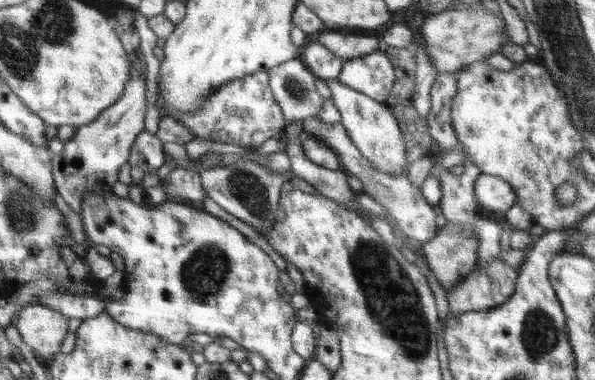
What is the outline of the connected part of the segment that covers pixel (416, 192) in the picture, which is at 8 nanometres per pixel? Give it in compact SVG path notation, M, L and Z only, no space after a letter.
M307 117L304 124L304 130L309 138L320 138L328 144L332 149L337 150L338 158L340 158L341 167L345 167L349 175L356 176L362 181L364 187L364 194L369 195L372 199L376 199L386 213L390 215L390 219L394 219L398 223L400 230L404 232L409 238L414 238L420 241L421 244L430 240L436 235L436 216L433 206L431 206L421 194L421 188L416 188L412 184L412 180L408 178L407 170L402 170L402 173L386 174L380 172L378 168L374 168L368 160L360 154L358 148L348 138L344 127L341 123L328 124L316 121L315 118Z

